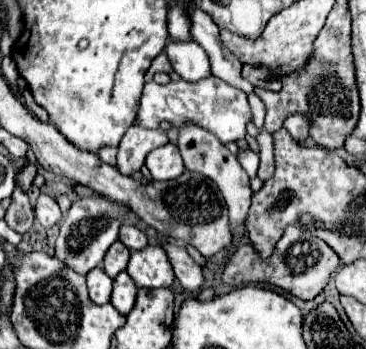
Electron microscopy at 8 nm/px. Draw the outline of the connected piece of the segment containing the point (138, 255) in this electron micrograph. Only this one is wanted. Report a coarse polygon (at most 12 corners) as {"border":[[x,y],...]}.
{"border":[[163,247],[131,251],[137,287],[171,287],[175,275]]}

